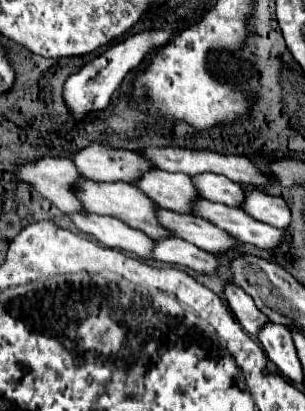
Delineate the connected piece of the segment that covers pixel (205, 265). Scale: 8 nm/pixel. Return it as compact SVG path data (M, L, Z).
M177 237L155 241L153 255L157 261L169 263L169 265L179 265L179 267L189 267L201 275L215 275L219 269L219 261L215 255L211 255L183 239L177 239Z

